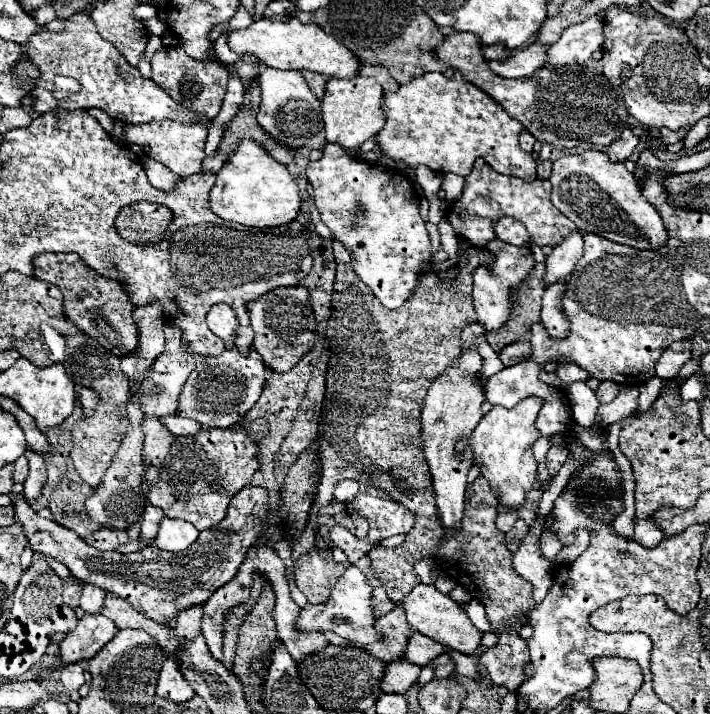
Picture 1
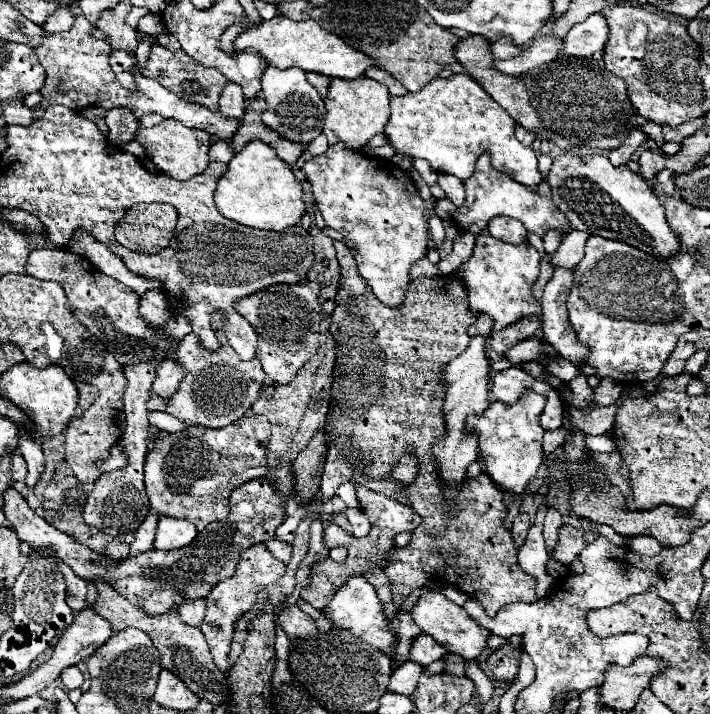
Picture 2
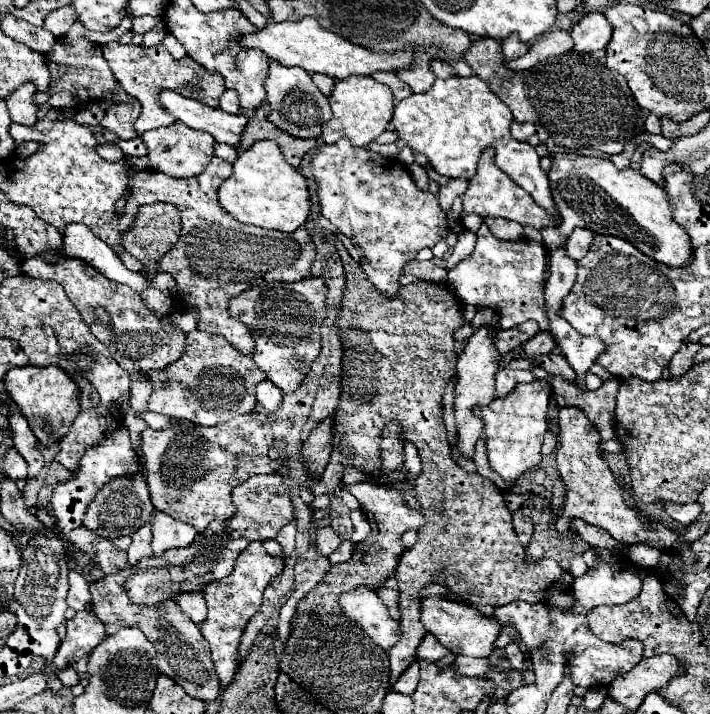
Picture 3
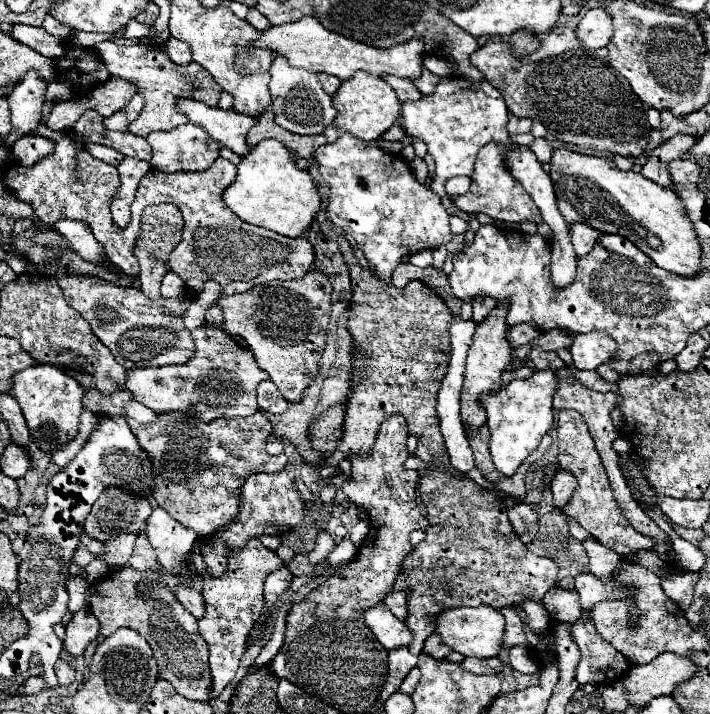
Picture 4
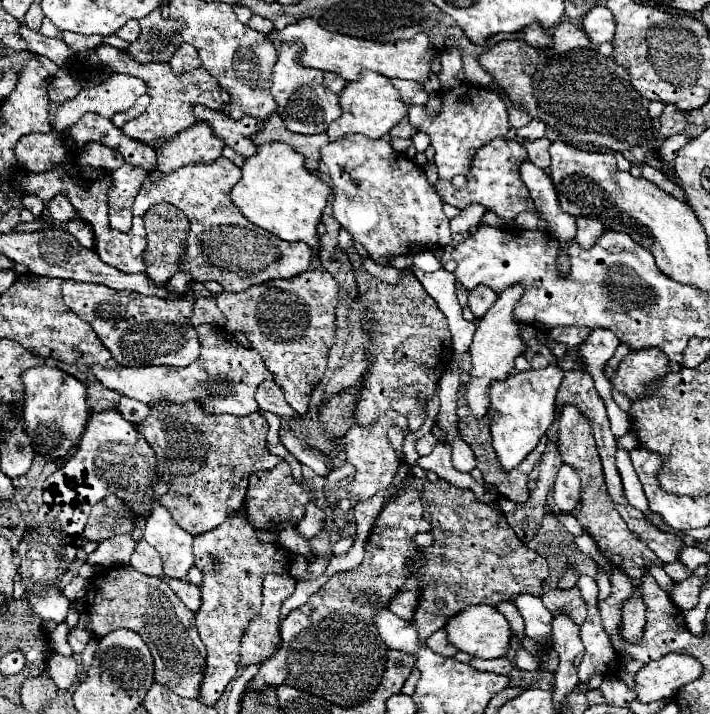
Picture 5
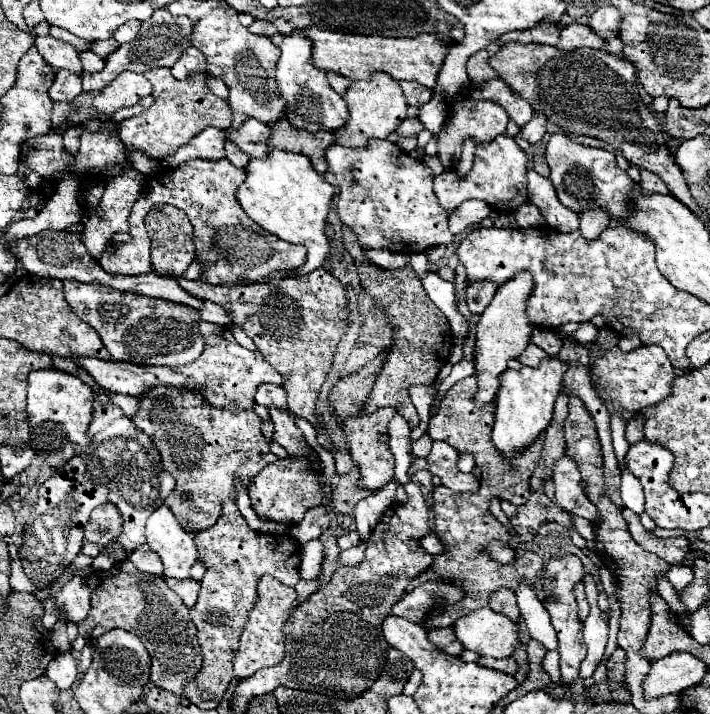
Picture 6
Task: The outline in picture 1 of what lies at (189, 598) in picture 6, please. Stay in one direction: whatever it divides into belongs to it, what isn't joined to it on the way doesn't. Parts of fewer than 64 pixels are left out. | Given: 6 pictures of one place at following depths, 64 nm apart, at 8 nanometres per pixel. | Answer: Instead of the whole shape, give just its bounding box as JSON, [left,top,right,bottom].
[174,604,202,642]

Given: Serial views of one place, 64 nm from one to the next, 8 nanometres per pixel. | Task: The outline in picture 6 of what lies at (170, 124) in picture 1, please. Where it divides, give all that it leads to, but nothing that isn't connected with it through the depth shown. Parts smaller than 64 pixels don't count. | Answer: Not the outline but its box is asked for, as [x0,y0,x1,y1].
[162,128,226,168]

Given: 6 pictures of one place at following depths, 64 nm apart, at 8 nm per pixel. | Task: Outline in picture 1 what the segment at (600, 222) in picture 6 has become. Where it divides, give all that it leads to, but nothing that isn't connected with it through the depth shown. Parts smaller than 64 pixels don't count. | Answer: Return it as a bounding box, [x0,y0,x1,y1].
[544,230,582,284]

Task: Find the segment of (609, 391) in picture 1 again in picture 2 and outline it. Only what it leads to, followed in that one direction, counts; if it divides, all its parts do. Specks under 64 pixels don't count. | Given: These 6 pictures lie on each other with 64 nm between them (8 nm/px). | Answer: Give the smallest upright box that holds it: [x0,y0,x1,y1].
[594,378,622,406]

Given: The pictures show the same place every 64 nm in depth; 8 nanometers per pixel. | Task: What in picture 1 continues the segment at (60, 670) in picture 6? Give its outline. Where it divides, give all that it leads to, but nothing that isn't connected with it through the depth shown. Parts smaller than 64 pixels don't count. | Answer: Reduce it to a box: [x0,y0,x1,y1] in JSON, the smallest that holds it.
[60,664,84,692]

